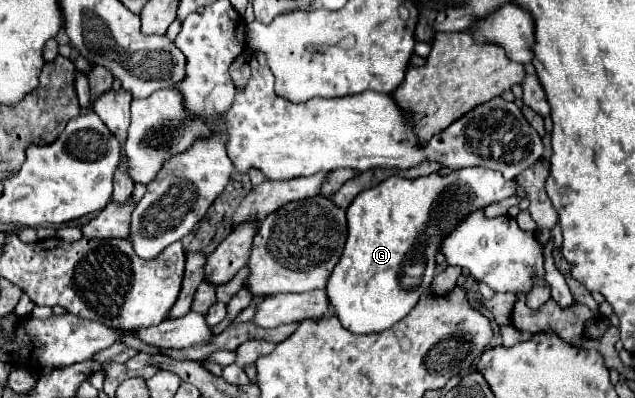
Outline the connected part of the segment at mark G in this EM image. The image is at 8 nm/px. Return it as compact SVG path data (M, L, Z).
M469 167L447 177L437 173L417 179L393 175L357 195L347 211L349 223L343 255L325 287L329 305L341 325L355 335L369 335L401 321L433 281L437 243L465 213L511 197L515 185L515 181L503 179L499 171Z

